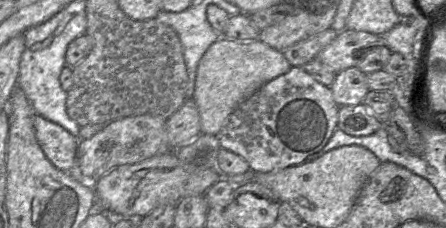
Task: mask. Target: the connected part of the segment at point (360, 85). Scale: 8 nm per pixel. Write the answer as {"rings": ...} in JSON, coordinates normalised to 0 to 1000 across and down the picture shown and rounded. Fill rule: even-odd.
{"rings":[[[785,294],[756,320],[738,386],[760,469],[812,456],[830,399],[821,325],[800,294]]]}

